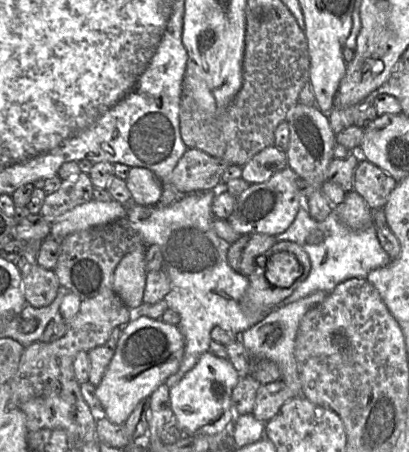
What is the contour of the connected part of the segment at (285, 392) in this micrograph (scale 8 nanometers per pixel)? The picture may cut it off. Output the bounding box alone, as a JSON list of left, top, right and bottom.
[252,380,294,422]

